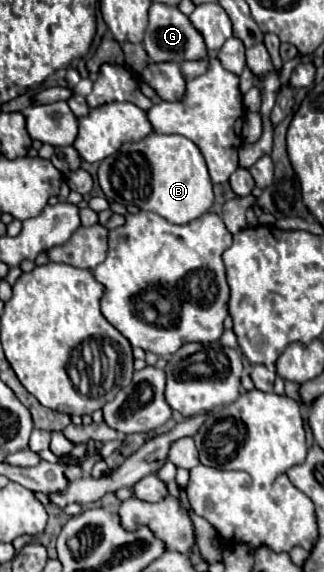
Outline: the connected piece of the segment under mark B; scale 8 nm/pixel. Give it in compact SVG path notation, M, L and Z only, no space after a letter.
M151 133L139 143L125 143L99 165L99 185L107 199L153 211L173 225L185 225L213 205L213 187L197 145L181 135Z

